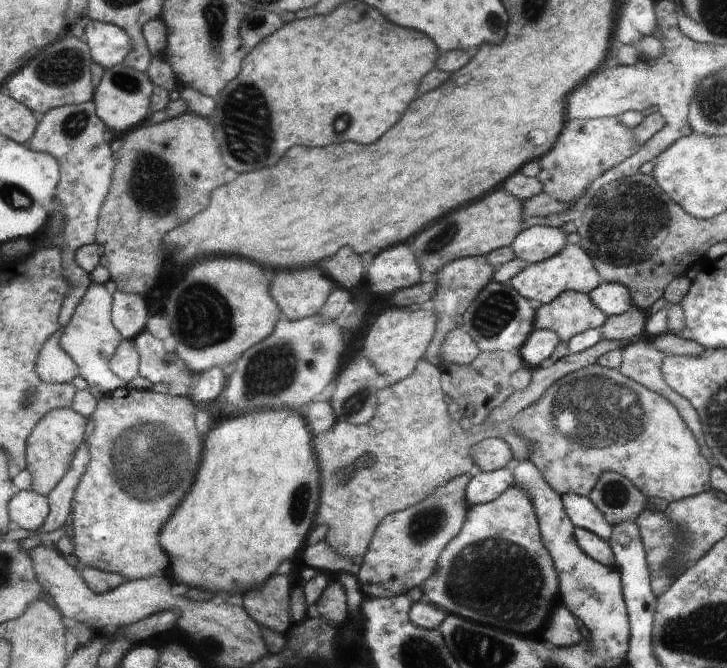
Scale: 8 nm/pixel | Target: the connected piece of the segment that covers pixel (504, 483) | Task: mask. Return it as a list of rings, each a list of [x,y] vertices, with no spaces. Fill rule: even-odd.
[[[511,466],[490,472],[477,469],[466,488],[466,502],[469,505],[491,503],[513,484],[514,474],[511,472]]]

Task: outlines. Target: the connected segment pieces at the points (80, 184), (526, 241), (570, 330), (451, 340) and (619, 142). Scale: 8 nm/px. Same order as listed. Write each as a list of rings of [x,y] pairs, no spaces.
[[[94,100],[81,105],[68,105],[51,110],[41,120],[39,130],[29,144],[29,147],[36,152],[48,152],[56,156],[63,166],[63,179],[60,182],[57,198],[62,203],[66,226],[62,234],[54,234],[48,224],[44,235],[49,235],[65,251],[64,268],[68,268],[68,280],[72,280],[74,286],[72,296],[68,296],[62,311],[61,320],[64,328],[70,326],[78,306],[82,304],[86,292],[93,284],[91,274],[78,264],[76,252],[84,245],[98,243],[100,218],[115,184],[116,167],[119,166],[116,152],[112,152],[110,144],[104,140],[106,123],[100,118],[98,108],[99,105]]]
[[[538,224],[520,231],[510,246],[520,260],[537,263],[556,256],[564,246],[568,246],[567,237],[564,228]]]
[[[564,291],[551,303],[536,305],[535,312],[534,327],[556,332],[562,342],[584,331],[601,328],[609,319],[588,294],[578,291]]]
[[[457,326],[442,342],[440,346],[440,352],[442,352],[442,365],[445,364],[470,364],[478,354],[480,354],[480,348],[476,346],[476,343],[465,330]]]
[[[618,118],[568,120],[568,128],[564,128],[564,136],[560,136],[560,142],[552,147],[552,152],[548,152],[548,156],[544,156],[544,160],[540,160],[542,170],[537,177],[543,184],[543,190],[550,196],[554,196],[554,200],[560,200],[564,204],[566,202],[574,203],[579,198],[575,192],[586,191],[594,180],[606,174],[611,168],[626,162],[639,151],[640,147],[639,141],[635,138],[634,128],[623,125]]]

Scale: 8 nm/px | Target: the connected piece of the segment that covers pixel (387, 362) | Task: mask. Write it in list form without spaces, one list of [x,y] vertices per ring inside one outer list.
[[[431,309],[409,310],[386,310],[380,314],[366,334],[359,342],[359,353],[365,355],[368,360],[379,370],[380,376],[385,377],[390,384],[396,384],[399,380],[407,379],[415,371],[419,360],[434,337],[438,312]]]

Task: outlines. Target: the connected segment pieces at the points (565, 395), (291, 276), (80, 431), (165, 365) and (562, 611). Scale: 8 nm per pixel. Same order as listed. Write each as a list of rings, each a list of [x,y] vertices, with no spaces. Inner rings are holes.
[[[593,365],[566,374],[552,384],[541,397],[510,419],[513,432],[532,446],[528,461],[543,472],[547,483],[561,496],[574,493],[588,497],[603,472],[619,472],[637,485],[647,498],[676,502],[699,495],[708,488],[710,462],[698,452],[687,423],[675,406],[659,393],[624,376],[618,369]]]
[[[322,268],[282,270],[276,272],[271,293],[288,320],[303,319],[319,314],[334,291]]]
[[[58,408],[44,420],[40,420],[39,426],[32,432],[28,445],[29,465],[27,470],[33,475],[33,484],[30,490],[46,496],[50,496],[56,490],[56,486],[70,472],[76,453],[86,442],[88,424],[90,424],[89,417],[76,412],[74,408]]]
[[[146,330],[137,336],[136,344],[141,354],[141,376],[154,385],[170,384],[174,396],[188,396],[192,372],[176,358],[176,351],[168,352],[164,341]]]
[[[558,603],[556,612],[552,613],[552,620],[548,621],[548,628],[544,630],[544,638],[558,648],[576,646],[583,640],[576,619],[565,604]]]

